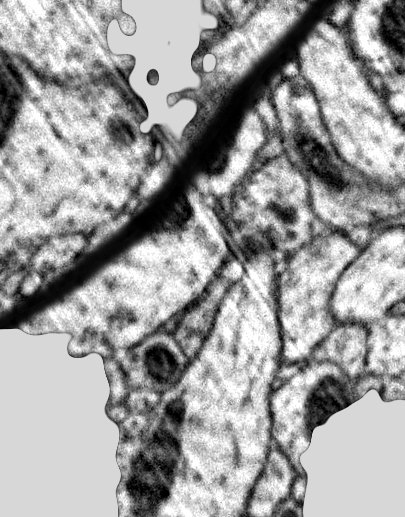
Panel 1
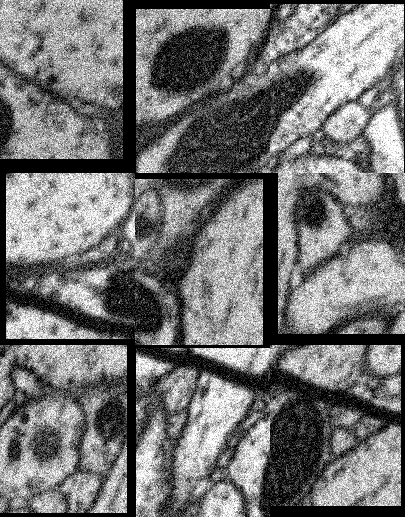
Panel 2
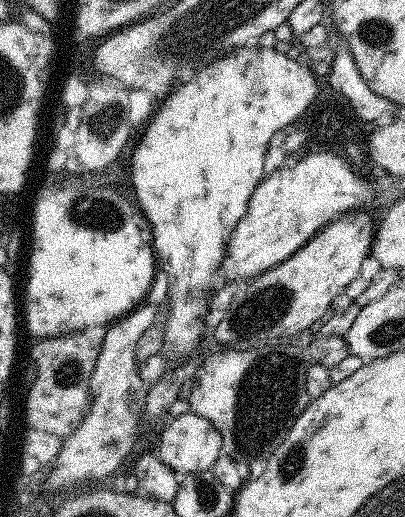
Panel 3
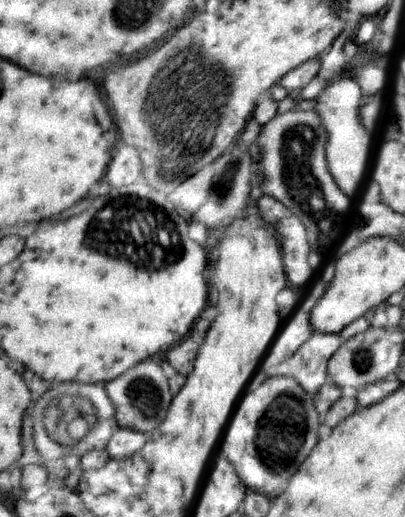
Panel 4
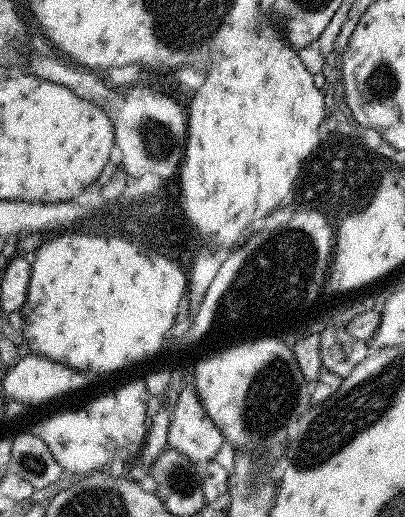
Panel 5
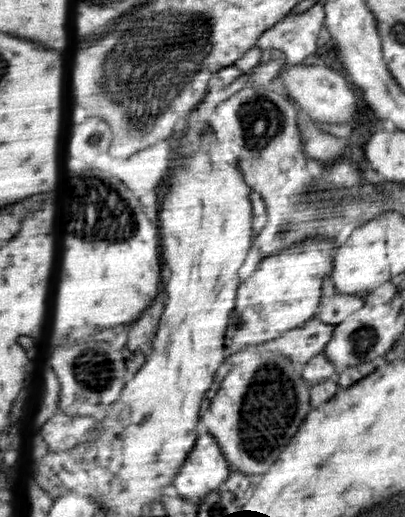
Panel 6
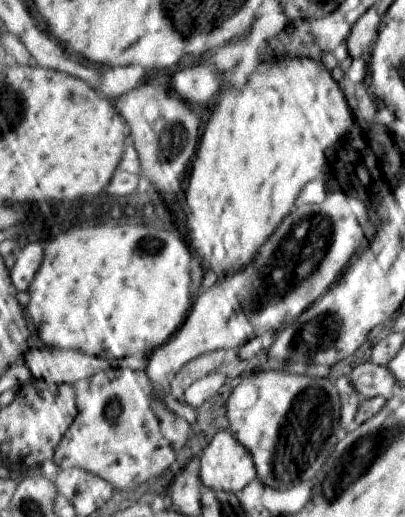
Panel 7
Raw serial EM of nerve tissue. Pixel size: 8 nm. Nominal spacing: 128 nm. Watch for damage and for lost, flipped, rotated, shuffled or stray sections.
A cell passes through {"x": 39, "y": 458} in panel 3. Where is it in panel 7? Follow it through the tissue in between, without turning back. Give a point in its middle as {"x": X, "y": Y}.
{"x": 89, "y": 493}

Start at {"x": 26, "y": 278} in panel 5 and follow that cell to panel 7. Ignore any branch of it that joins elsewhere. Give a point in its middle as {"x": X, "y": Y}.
{"x": 24, "y": 272}

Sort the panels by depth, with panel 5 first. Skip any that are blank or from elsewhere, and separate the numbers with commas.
5, 7, 3, 2, 6, 4, 1

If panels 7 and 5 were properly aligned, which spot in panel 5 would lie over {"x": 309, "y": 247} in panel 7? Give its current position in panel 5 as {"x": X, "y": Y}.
{"x": 294, "y": 273}

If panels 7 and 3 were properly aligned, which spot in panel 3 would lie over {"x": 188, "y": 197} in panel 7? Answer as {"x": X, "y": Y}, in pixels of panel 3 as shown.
{"x": 135, "y": 163}

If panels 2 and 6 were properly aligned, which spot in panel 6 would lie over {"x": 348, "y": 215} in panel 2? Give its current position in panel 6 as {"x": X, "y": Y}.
{"x": 304, "y": 127}

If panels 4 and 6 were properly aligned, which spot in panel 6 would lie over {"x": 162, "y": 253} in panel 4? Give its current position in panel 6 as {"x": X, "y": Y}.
{"x": 116, "y": 231}

